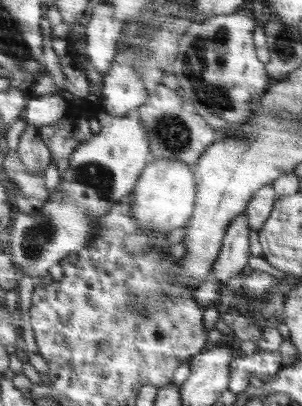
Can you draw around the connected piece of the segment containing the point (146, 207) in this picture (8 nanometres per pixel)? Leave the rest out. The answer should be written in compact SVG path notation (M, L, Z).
M159 159L149 161L141 178L137 180L133 197L130 202L133 206L133 221L143 231L175 230L188 225L196 209L196 176L192 168L175 159Z

